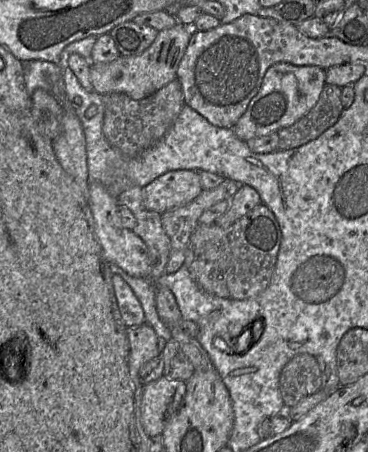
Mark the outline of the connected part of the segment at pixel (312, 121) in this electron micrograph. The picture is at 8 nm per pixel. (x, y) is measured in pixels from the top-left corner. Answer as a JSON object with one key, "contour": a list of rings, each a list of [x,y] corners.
{"contour":[[[325,84],[316,105],[300,120],[276,133],[278,149],[298,148],[323,134],[339,120],[345,109],[341,103],[342,88]]]}

